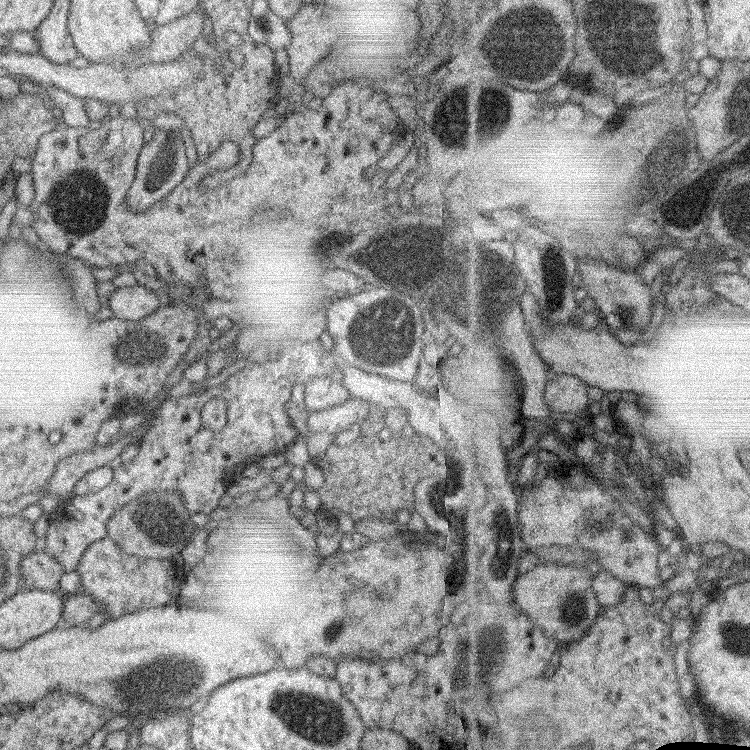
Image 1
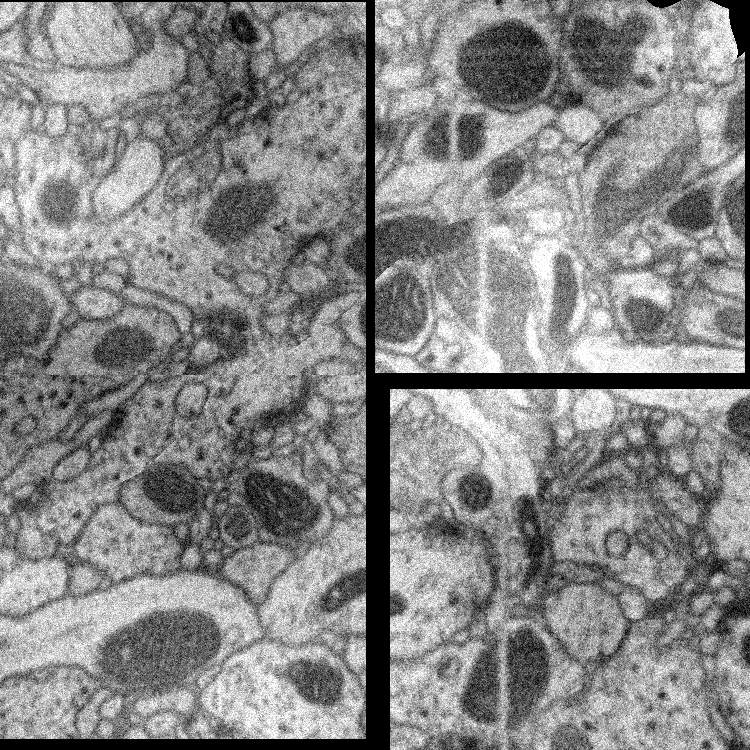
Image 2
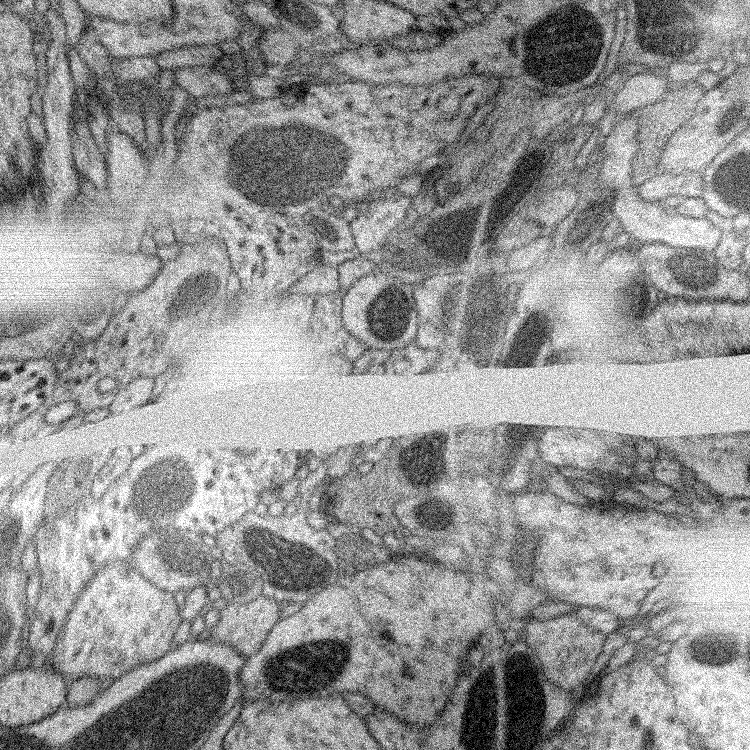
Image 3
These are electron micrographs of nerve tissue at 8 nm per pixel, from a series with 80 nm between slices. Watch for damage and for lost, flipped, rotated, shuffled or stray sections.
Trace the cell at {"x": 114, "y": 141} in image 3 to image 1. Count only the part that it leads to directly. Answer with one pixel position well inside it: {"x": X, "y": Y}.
{"x": 162, "y": 166}

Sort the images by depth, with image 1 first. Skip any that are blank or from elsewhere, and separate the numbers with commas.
1, 2, 3

